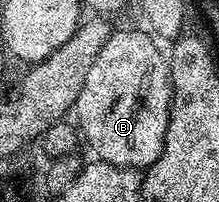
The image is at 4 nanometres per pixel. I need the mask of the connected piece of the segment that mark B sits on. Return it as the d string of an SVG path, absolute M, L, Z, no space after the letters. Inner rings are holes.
M118 28L109 36L107 43L103 43L103 51L95 55L91 71L87 71L83 91L79 91L79 99L75 106L75 114L77 113L75 121L84 144L89 144L97 152L94 154L100 160L138 171L148 169L155 163L155 159L159 159L167 135L169 106L173 103L173 88L169 82L169 63L166 54L163 49L161 53L160 47L156 45L158 42L148 32L145 33L140 33L137 29Z

